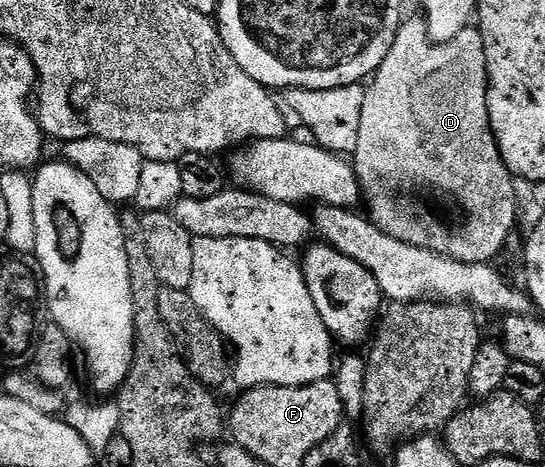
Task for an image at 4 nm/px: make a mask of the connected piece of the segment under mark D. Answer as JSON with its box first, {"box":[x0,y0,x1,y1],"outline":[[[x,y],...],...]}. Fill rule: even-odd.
{"box":[352,19,518,265],"outline":[[[406,19],[406,20],[403,20],[403,23],[402,23],[402,26],[400,26],[400,28],[398,28],[398,34],[397,34],[397,35],[396,35],[396,39],[395,39],[395,40],[394,40],[394,42],[393,42],[393,43],[392,43],[392,47],[391,47],[391,48],[390,48],[390,50],[389,50],[389,51],[388,51],[388,55],[387,55],[387,56],[386,56],[386,58],[385,58],[385,59],[384,59],[384,63],[383,63],[383,64],[382,64],[382,66],[380,66],[380,68],[378,68],[378,71],[377,71],[377,73],[375,73],[375,74],[373,74],[373,77],[372,77],[372,80],[371,80],[371,81],[370,81],[370,82],[369,82],[369,85],[368,85],[368,88],[367,88],[367,89],[366,89],[366,98],[365,98],[365,99],[364,99],[364,111],[362,111],[362,112],[361,112],[361,113],[360,113],[360,139],[356,139],[356,151],[355,151],[355,152],[354,152],[354,153],[353,153],[353,155],[352,155],[352,164],[353,164],[353,166],[354,166],[354,171],[355,171],[355,173],[357,173],[357,175],[358,175],[358,180],[359,180],[359,182],[361,182],[361,184],[362,184],[362,185],[363,185],[363,186],[365,186],[365,189],[364,189],[364,197],[365,197],[365,200],[366,200],[366,197],[367,197],[367,199],[368,199],[368,200],[370,200],[370,210],[368,210],[368,216],[369,216],[369,219],[370,219],[370,222],[371,222],[371,223],[373,223],[373,225],[375,225],[375,226],[376,226],[376,227],[380,227],[380,231],[384,231],[384,235],[392,235],[392,239],[400,239],[400,243],[408,243],[408,244],[409,244],[409,245],[415,245],[415,246],[416,246],[416,247],[420,247],[420,248],[421,248],[421,249],[430,249],[430,250],[432,250],[432,252],[433,252],[433,253],[441,253],[441,254],[442,254],[442,256],[444,256],[444,257],[450,257],[450,258],[451,258],[451,259],[452,259],[452,260],[453,260],[453,261],[463,261],[463,262],[464,262],[464,263],[472,263],[472,264],[473,264],[473,265],[485,265],[485,264],[487,264],[487,263],[490,263],[490,262],[493,262],[493,261],[494,261],[494,260],[495,260],[495,259],[494,259],[494,258],[493,258],[493,257],[494,257],[494,256],[496,256],[496,255],[497,255],[497,253],[498,253],[498,252],[500,252],[500,251],[501,251],[501,249],[502,249],[502,248],[504,248],[504,247],[505,247],[505,245],[506,245],[506,240],[508,240],[508,239],[509,239],[509,237],[510,237],[510,232],[512,232],[512,231],[513,231],[513,229],[514,229],[514,224],[516,224],[516,223],[517,223],[517,221],[518,221],[518,193],[517,193],[517,191],[516,191],[516,190],[514,190],[514,184],[516,184],[516,178],[515,178],[515,176],[514,176],[514,174],[513,174],[513,173],[510,173],[510,172],[509,172],[509,171],[508,171],[508,167],[507,167],[507,166],[506,166],[506,164],[505,164],[505,163],[504,163],[504,159],[503,159],[503,158],[502,158],[502,156],[501,156],[501,155],[500,155],[500,147],[499,147],[499,146],[498,146],[498,144],[497,144],[497,143],[496,143],[496,139],[495,139],[495,138],[494,138],[494,132],[493,132],[493,131],[492,131],[492,127],[491,127],[491,126],[490,126],[490,116],[489,116],[489,115],[488,115],[488,87],[489,87],[489,86],[490,86],[490,84],[489,84],[489,83],[488,83],[488,63],[487,63],[487,62],[486,62],[486,56],[485,56],[485,55],[484,55],[484,39],[483,39],[483,38],[482,38],[482,30],[481,30],[481,28],[478,28],[478,27],[469,27],[469,28],[467,28],[467,29],[465,29],[465,30],[464,30],[464,31],[462,31],[462,32],[461,32],[461,33],[460,33],[460,35],[457,35],[457,37],[456,37],[456,38],[454,38],[454,39],[452,39],[452,40],[451,40],[451,41],[450,41],[450,42],[444,42],[444,43],[442,43],[442,44],[434,44],[434,42],[432,42],[432,41],[431,41],[431,39],[430,39],[430,36],[429,36],[429,34],[428,34],[428,33],[427,33],[427,28],[426,28],[426,26],[425,26],[425,24],[423,24],[423,22],[422,22],[422,21],[421,21],[421,20],[418,20],[418,21],[410,21],[410,19]],[[374,180],[378,180],[378,181],[403,181],[403,183],[404,183],[404,184],[406,184],[406,185],[427,185],[427,187],[428,187],[428,188],[430,188],[430,189],[435,189],[435,191],[436,191],[436,192],[438,192],[438,193],[447,193],[447,195],[448,195],[448,196],[450,196],[450,197],[455,197],[455,199],[456,199],[456,200],[458,200],[458,205],[459,205],[459,207],[460,207],[460,208],[462,208],[462,209],[463,209],[463,211],[464,211],[464,212],[466,212],[466,226],[464,226],[464,227],[463,227],[463,229],[462,229],[462,233],[453,233],[453,231],[452,231],[452,230],[450,230],[450,229],[449,229],[449,227],[448,227],[448,226],[446,226],[446,225],[441,225],[441,223],[440,223],[440,222],[438,222],[438,221],[437,221],[437,219],[436,219],[436,218],[434,218],[434,217],[433,217],[433,215],[432,215],[432,214],[430,214],[430,213],[429,213],[429,211],[428,211],[428,210],[426,210],[426,209],[417,209],[417,207],[416,207],[416,206],[414,206],[414,205],[405,205],[405,203],[404,203],[404,202],[402,202],[402,201],[401,201],[401,199],[400,199],[400,198],[398,198],[398,197],[394,197],[394,189],[393,189],[393,187],[392,187],[392,186],[390,186],[390,185],[370,185],[370,184],[372,184],[372,183],[373,183],[373,181],[374,181]]]}

